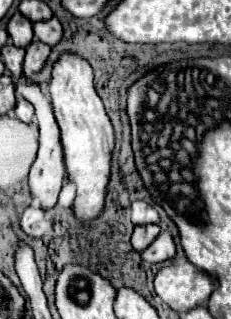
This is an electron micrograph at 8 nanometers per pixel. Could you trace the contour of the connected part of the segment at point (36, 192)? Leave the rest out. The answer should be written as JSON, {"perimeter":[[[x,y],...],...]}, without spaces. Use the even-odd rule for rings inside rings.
{"perimeter":[[[21,78],[19,80],[19,86],[17,86],[17,96],[23,96],[25,100],[29,100],[35,106],[35,116],[37,116],[37,124],[39,124],[39,132],[41,132],[41,138],[39,138],[39,154],[37,154],[37,160],[33,162],[31,172],[29,172],[29,178],[27,178],[29,180],[29,192],[31,192],[31,198],[39,200],[39,204],[45,206],[45,210],[51,210],[57,204],[57,196],[61,192],[63,176],[65,176],[63,150],[61,150],[61,142],[59,142],[59,126],[55,122],[51,104],[47,102],[43,90],[37,84],[31,84],[29,80]]]}

